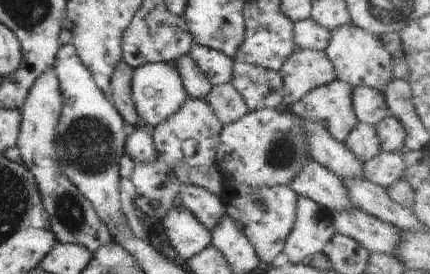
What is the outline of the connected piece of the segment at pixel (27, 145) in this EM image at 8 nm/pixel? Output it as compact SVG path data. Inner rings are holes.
M45 69L28 90L27 96L23 99L23 106L20 108L21 121L16 147L22 165L33 175L43 209L49 217L49 230L55 235L55 240L63 244L76 244L85 247L87 251L93 253L105 245L112 242L105 225L99 222L91 205L87 199L75 189L75 185L69 183L57 169L57 153L53 149L55 141L55 125L59 121L61 110L61 95L59 81L53 73L53 69Z

